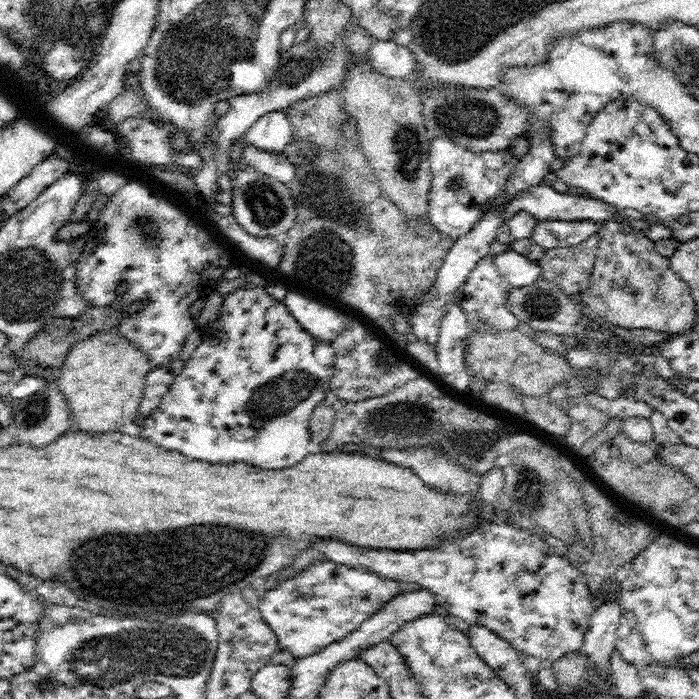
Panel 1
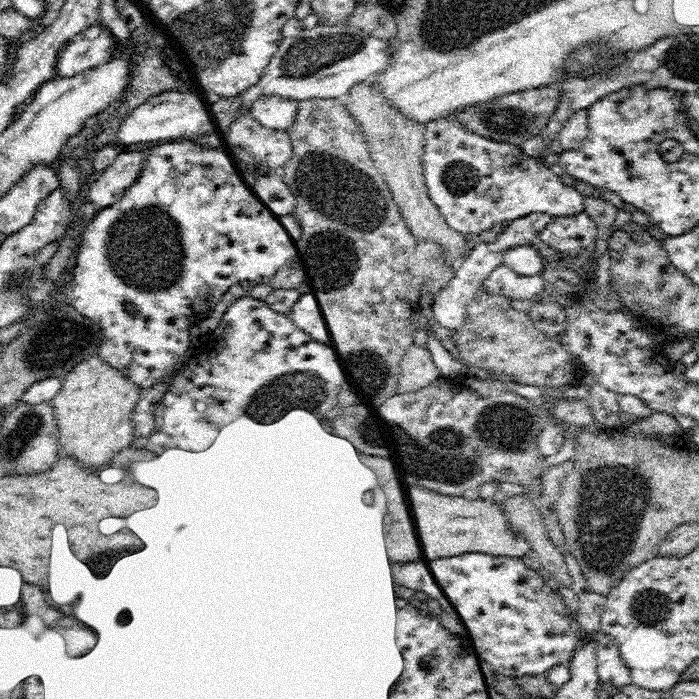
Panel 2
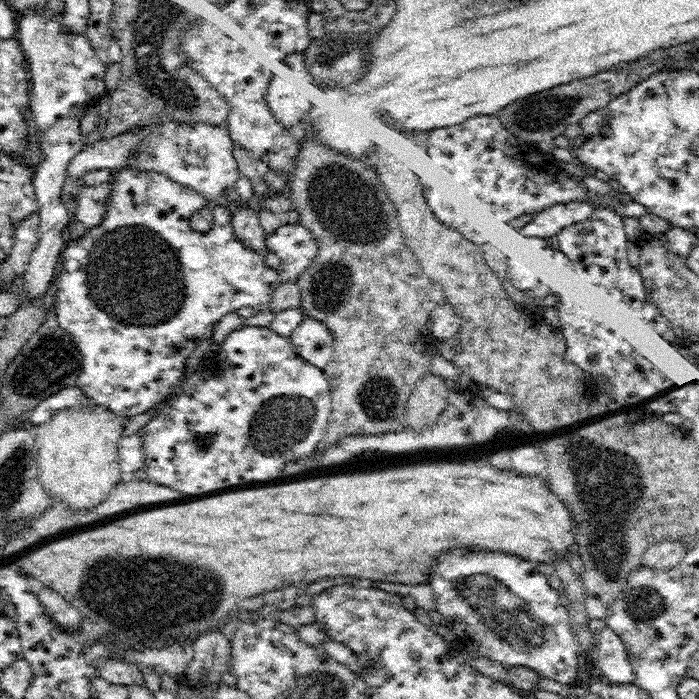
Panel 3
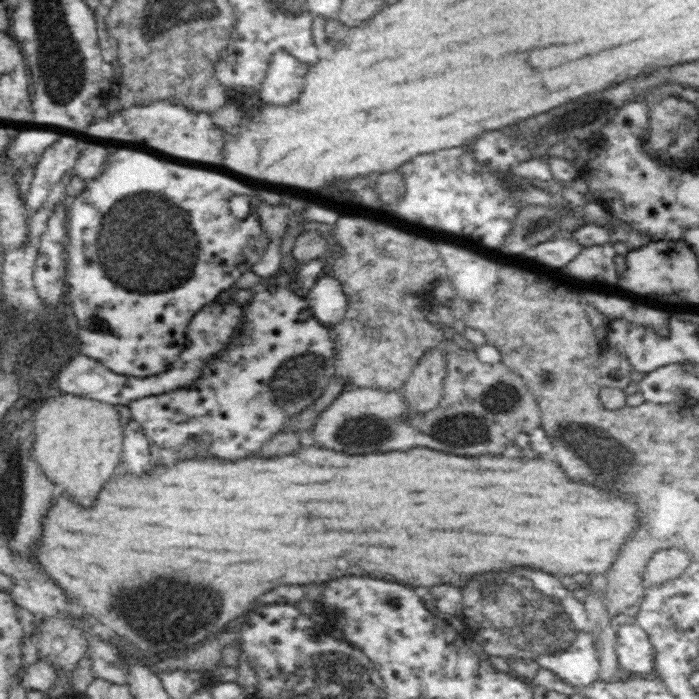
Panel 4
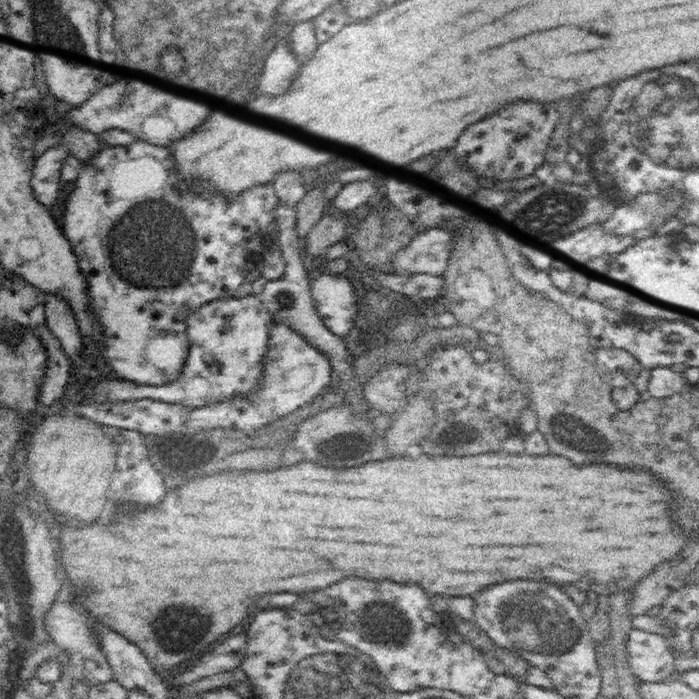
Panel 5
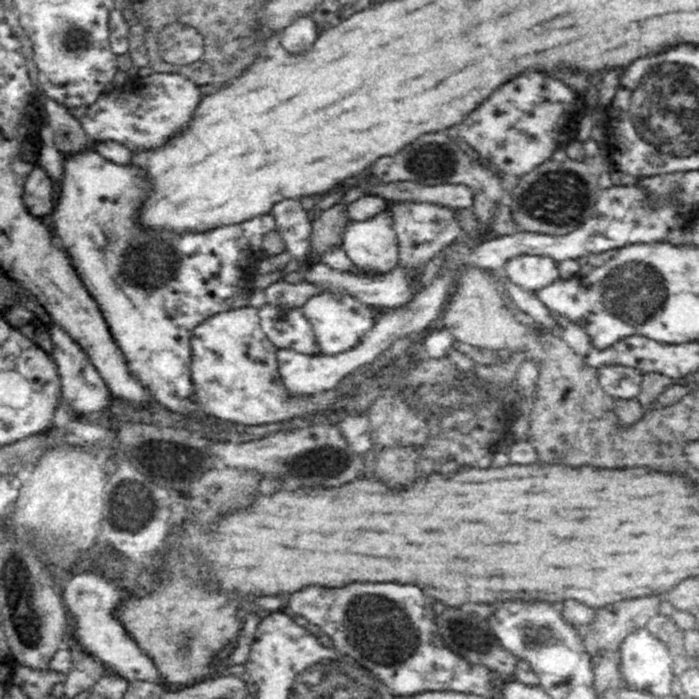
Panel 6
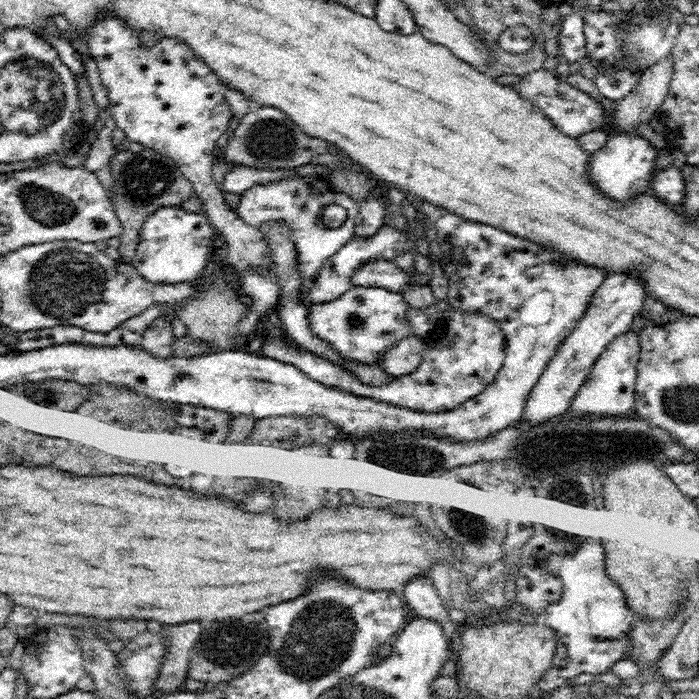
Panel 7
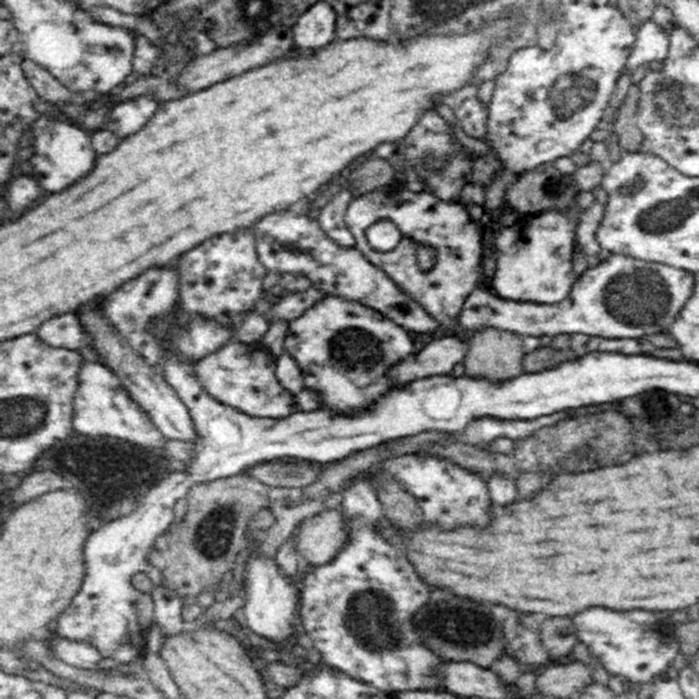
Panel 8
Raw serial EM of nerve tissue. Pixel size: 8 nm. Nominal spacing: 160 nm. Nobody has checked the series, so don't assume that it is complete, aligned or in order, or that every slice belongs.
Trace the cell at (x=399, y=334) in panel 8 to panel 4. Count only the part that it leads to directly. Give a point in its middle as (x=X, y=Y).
(x=328, y=299)

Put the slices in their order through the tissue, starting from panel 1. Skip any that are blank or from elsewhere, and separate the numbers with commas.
1, 2, 3, 4, 5, 6, 7, 8

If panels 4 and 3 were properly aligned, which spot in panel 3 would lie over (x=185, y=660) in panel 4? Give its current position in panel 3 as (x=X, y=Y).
(x=175, y=664)

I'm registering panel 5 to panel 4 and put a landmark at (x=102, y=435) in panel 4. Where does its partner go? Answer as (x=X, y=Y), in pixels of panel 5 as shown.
(x=102, y=438)

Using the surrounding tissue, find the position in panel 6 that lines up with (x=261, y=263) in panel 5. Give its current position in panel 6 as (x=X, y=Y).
(x=255, y=277)

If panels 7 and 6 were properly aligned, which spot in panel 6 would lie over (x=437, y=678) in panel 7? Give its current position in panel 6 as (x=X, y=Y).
(x=259, y=669)

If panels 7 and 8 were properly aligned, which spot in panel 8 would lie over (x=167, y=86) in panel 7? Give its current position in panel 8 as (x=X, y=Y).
(x=534, y=100)

